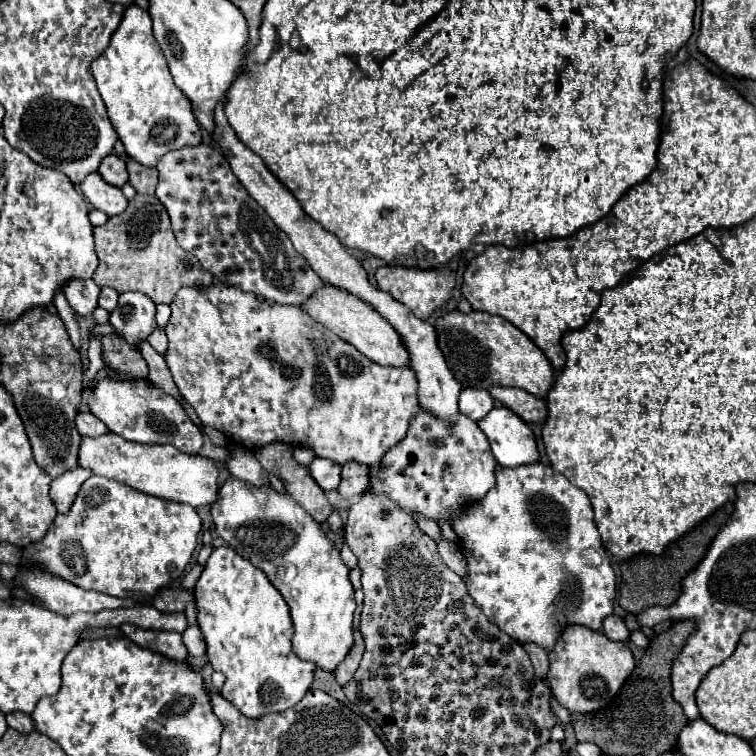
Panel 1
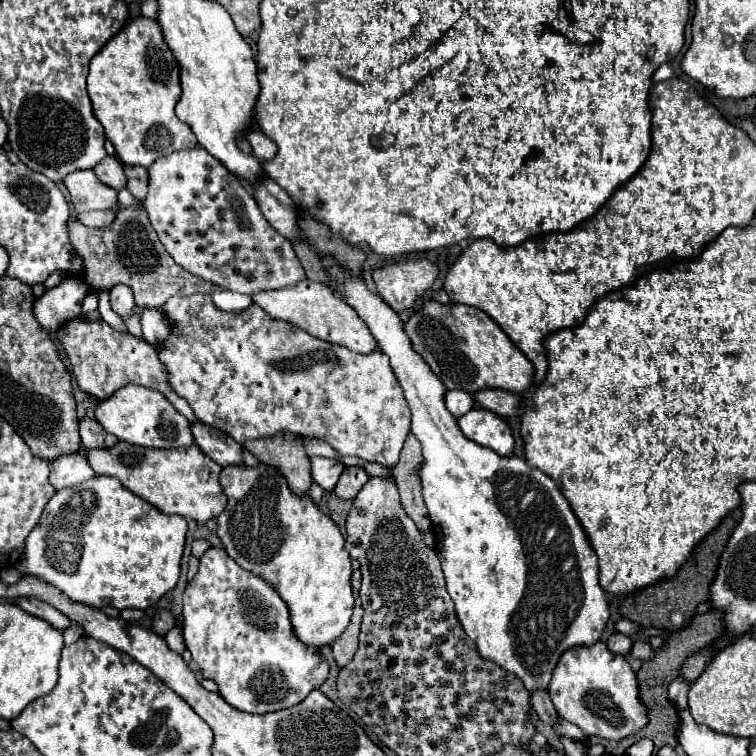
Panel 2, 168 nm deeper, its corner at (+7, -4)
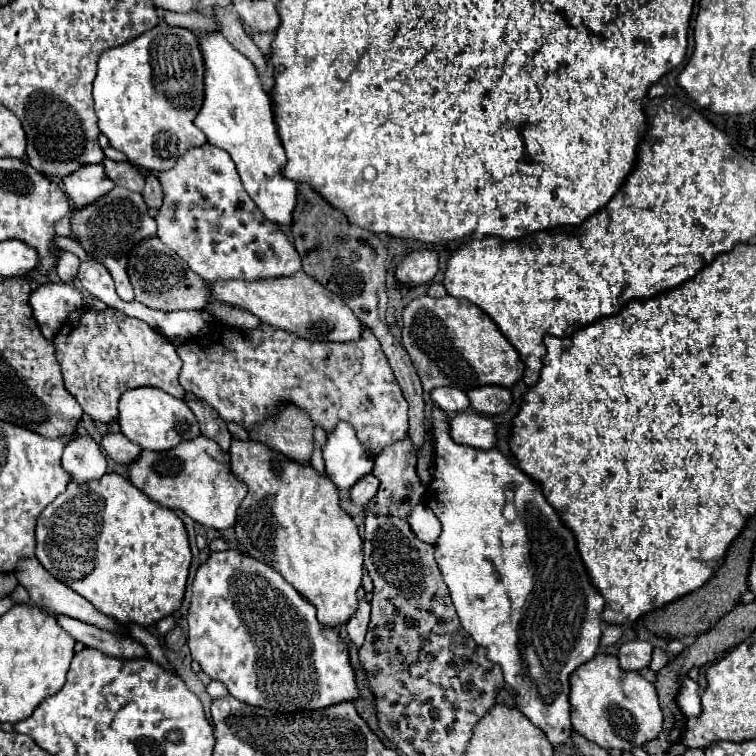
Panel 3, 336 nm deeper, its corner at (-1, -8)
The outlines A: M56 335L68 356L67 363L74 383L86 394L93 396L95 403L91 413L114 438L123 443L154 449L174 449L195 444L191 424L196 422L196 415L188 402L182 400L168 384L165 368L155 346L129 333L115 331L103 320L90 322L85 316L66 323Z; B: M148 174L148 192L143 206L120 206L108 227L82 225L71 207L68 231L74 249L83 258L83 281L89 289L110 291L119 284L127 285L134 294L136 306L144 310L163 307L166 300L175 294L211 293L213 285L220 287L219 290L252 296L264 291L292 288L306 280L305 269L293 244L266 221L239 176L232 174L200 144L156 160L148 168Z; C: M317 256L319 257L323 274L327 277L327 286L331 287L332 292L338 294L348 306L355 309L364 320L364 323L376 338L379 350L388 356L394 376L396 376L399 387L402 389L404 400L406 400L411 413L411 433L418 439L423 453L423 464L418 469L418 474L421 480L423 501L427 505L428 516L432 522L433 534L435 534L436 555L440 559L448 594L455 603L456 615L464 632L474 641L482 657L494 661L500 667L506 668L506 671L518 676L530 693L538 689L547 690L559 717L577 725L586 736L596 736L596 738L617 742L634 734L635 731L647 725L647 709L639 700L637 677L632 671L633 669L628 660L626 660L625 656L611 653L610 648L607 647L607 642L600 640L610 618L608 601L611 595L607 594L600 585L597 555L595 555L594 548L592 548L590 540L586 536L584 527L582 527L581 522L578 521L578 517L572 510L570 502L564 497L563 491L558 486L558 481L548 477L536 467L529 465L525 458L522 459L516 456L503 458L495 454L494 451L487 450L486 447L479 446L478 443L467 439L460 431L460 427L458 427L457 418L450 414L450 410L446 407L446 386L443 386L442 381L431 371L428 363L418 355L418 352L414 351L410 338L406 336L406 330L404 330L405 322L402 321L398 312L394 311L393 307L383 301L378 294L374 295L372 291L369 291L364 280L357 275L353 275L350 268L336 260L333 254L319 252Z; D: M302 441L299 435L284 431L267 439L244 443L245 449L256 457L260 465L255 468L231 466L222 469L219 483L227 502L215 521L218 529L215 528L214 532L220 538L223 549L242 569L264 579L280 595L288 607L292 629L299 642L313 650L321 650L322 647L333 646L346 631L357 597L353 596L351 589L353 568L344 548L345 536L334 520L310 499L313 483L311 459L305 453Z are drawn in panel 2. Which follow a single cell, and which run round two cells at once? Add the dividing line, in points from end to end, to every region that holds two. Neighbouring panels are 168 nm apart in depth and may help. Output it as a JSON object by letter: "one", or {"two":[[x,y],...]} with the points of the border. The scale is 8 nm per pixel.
{"A":{"two":[[95,401],[107,397],[121,386],[130,384],[141,385],[158,390],[191,423]]},"B":{"two":[[143,205],[149,222],[170,256],[195,276],[200,276],[213,284]]},"C":{"two":[[600,641],[597,640],[588,645],[574,645],[568,648],[555,663],[547,689]]},"D":{"two":[[260,464],[273,466],[285,478],[286,484],[292,492],[297,495],[308,496]]}}

